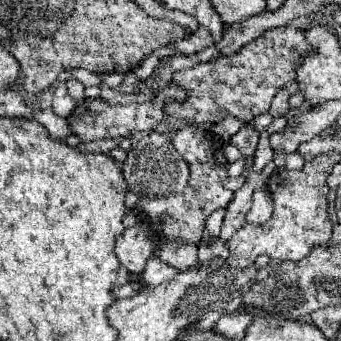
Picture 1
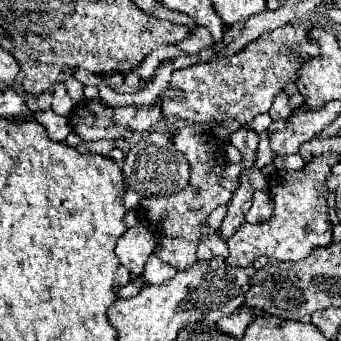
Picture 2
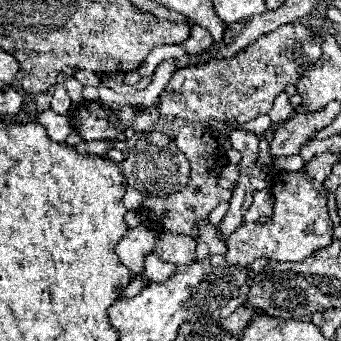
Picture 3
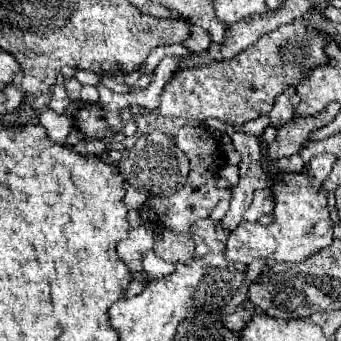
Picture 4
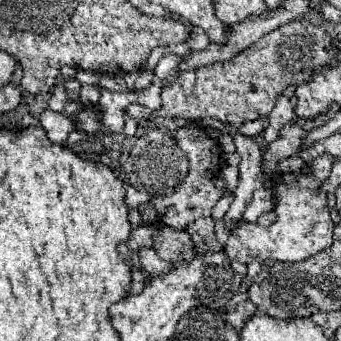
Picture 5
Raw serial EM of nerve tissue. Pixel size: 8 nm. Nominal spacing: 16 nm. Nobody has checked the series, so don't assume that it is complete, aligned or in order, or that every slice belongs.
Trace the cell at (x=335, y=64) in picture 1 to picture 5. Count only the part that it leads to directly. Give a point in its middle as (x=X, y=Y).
(x=329, y=87)

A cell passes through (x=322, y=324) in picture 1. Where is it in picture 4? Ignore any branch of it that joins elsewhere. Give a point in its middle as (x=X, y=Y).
(x=330, y=321)

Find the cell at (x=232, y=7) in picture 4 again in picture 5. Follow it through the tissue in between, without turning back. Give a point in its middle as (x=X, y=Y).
(x=235, y=2)

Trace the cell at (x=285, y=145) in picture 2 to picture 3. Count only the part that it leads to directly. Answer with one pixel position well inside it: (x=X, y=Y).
(x=293, y=135)

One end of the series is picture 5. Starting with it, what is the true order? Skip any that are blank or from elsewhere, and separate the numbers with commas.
5, 4, 3, 2, 1

